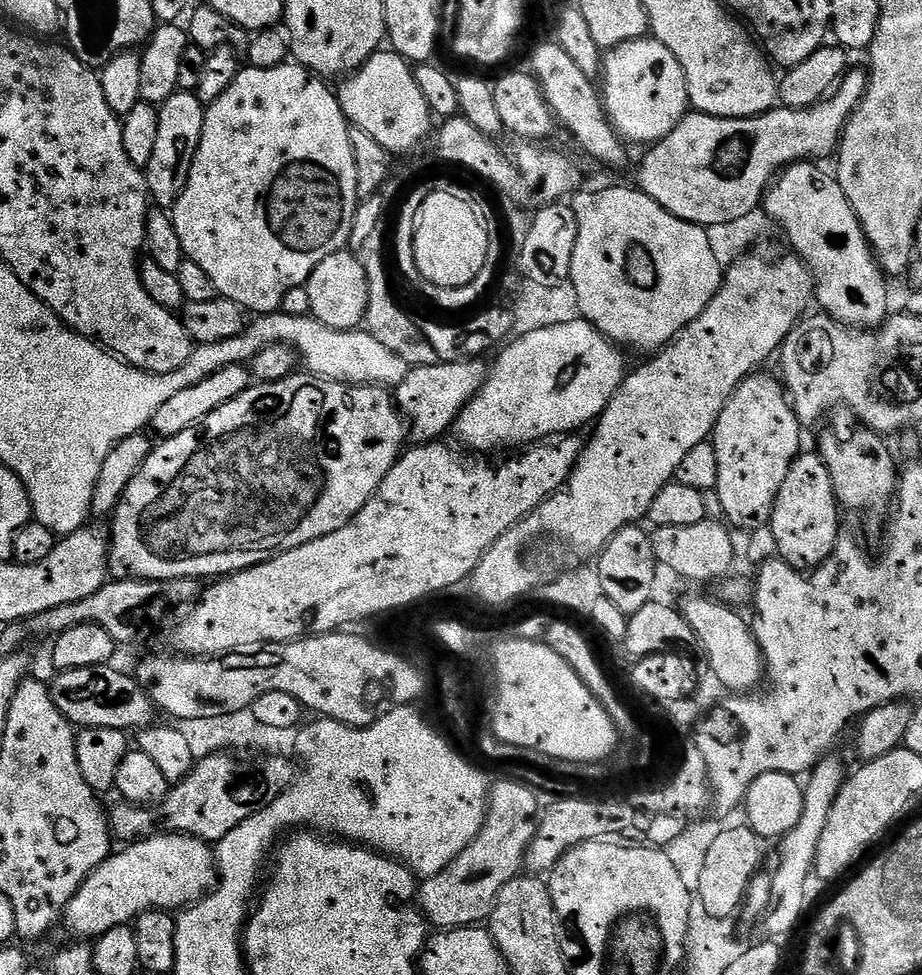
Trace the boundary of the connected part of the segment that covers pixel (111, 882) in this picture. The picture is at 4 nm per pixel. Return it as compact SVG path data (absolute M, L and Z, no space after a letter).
M157 834L121 848L91 872L64 908L62 928L77 941L88 942L106 930L131 925L143 912L183 910L208 895L218 883L213 849L192 836Z

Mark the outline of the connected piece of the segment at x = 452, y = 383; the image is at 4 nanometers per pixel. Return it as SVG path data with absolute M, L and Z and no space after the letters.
M483 359L464 360L462 363L437 362L424 367L411 367L394 390L397 408L410 425L410 436L416 442L436 442L444 431L455 425L462 409L476 396L489 374Z

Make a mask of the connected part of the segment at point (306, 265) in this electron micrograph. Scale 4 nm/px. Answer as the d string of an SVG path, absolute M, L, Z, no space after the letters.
M285 62L273 68L241 67L234 82L230 82L226 94L207 105L202 138L194 162L190 166L186 190L182 190L176 207L171 209L174 230L178 230L178 239L182 241L185 257L202 266L202 271L214 282L217 297L234 302L239 308L244 309L245 313L280 311L282 298L286 298L290 290L305 287L318 262L322 262L322 258L330 258L330 254L341 251L352 239L352 223L358 203L358 166L354 166L354 150L350 150L348 133L350 125L340 108L337 93L333 89L331 92L324 84L327 83L321 77L295 62Z

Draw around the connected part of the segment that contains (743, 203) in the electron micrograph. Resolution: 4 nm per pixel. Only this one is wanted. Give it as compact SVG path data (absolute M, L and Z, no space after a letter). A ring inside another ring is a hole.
M849 70L845 72L835 91L833 91L831 95L829 95L827 98L821 100L819 104L815 104L815 106L813 106L812 108L785 108L783 106L777 106L773 108L770 112L763 112L763 114L760 116L747 116L746 118L722 118L721 116L711 116L710 114L706 114L705 112L698 112L695 110L689 111L688 115L680 119L680 121L678 122L678 126L674 126L674 130L670 130L670 134L666 134L666 138L662 138L661 140L656 141L655 144L651 145L651 147L649 147L647 151L645 151L648 153L646 153L645 156L642 157L640 160L640 169L638 169L636 172L637 181L635 180L635 183L638 185L641 192L645 192L646 195L650 198L654 198L654 202L658 202L658 206L662 206L666 209L667 212L669 212L670 214L674 214L674 218L682 218L683 220L685 220L686 222L690 222L691 224L699 224L700 227L705 230L718 227L720 224L732 224L736 219L746 219L751 211L754 211L761 207L764 194L768 191L769 184L771 184L772 181L776 179L778 173L781 170L790 167L790 165L792 164L799 164L801 162L811 161L813 158L820 158L816 156L828 156L831 154L831 152L833 155L833 153L835 153L837 149L839 149L840 136L844 133L844 125L847 124L850 117L854 114L854 110L856 109L856 107L860 105L860 100L866 94L866 90L868 89L868 77L869 73L867 71L855 72L855 70Z

